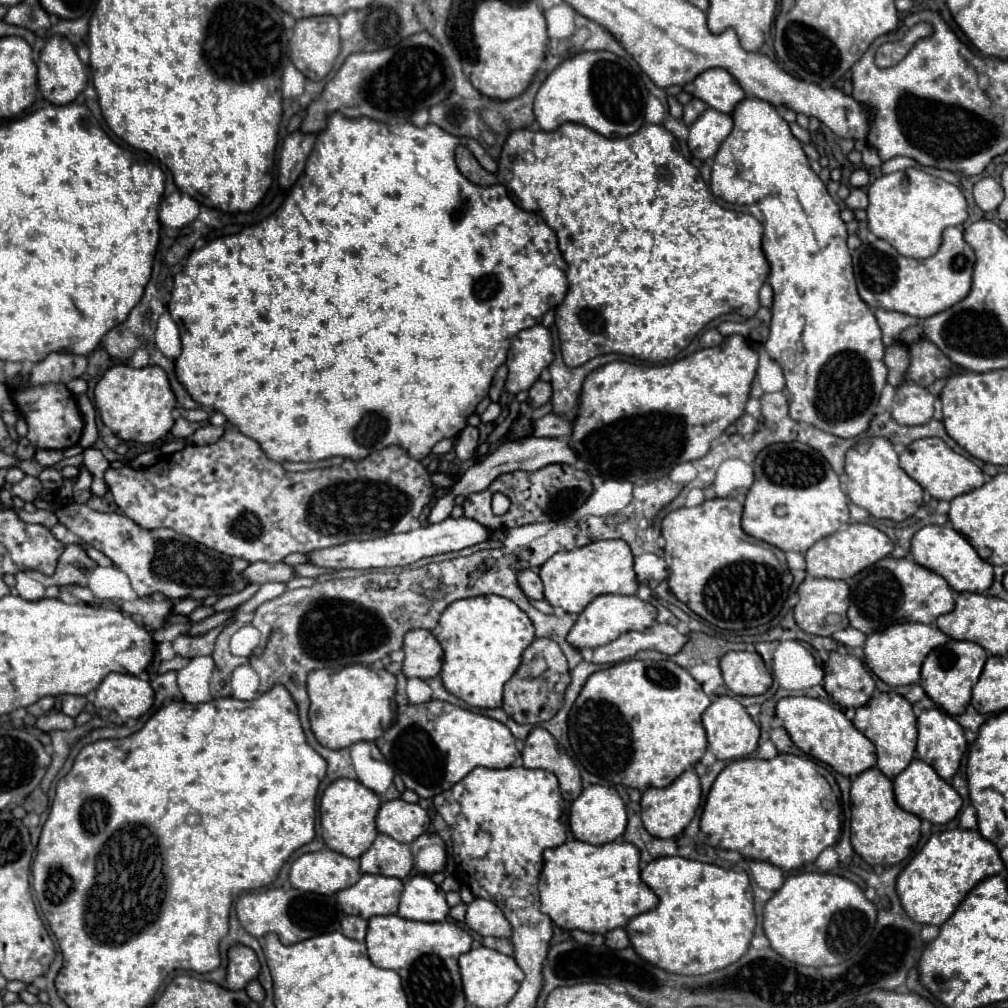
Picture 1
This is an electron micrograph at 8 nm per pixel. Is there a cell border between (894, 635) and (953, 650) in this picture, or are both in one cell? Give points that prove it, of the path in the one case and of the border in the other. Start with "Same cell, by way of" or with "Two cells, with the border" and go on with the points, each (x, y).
Two cells, with the border (920, 683), (921, 668), (923, 662), (925, 661), (925, 658), (935, 648), (943, 646), (943, 644), (946, 644), (950, 639)

